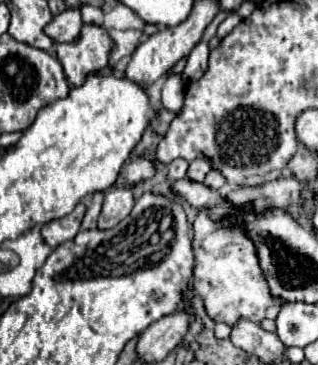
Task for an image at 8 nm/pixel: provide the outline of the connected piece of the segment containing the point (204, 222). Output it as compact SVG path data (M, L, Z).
M198 211L192 245L196 255L194 291L200 295L208 315L214 321L222 321L232 327L240 317L248 317L256 323L264 317L276 317L282 301L276 301L276 297L268 293L268 285L264 285L264 277L260 277L260 267L256 265L256 249L252 249L252 241L248 241L244 233L224 229L224 225L216 225L208 213Z

